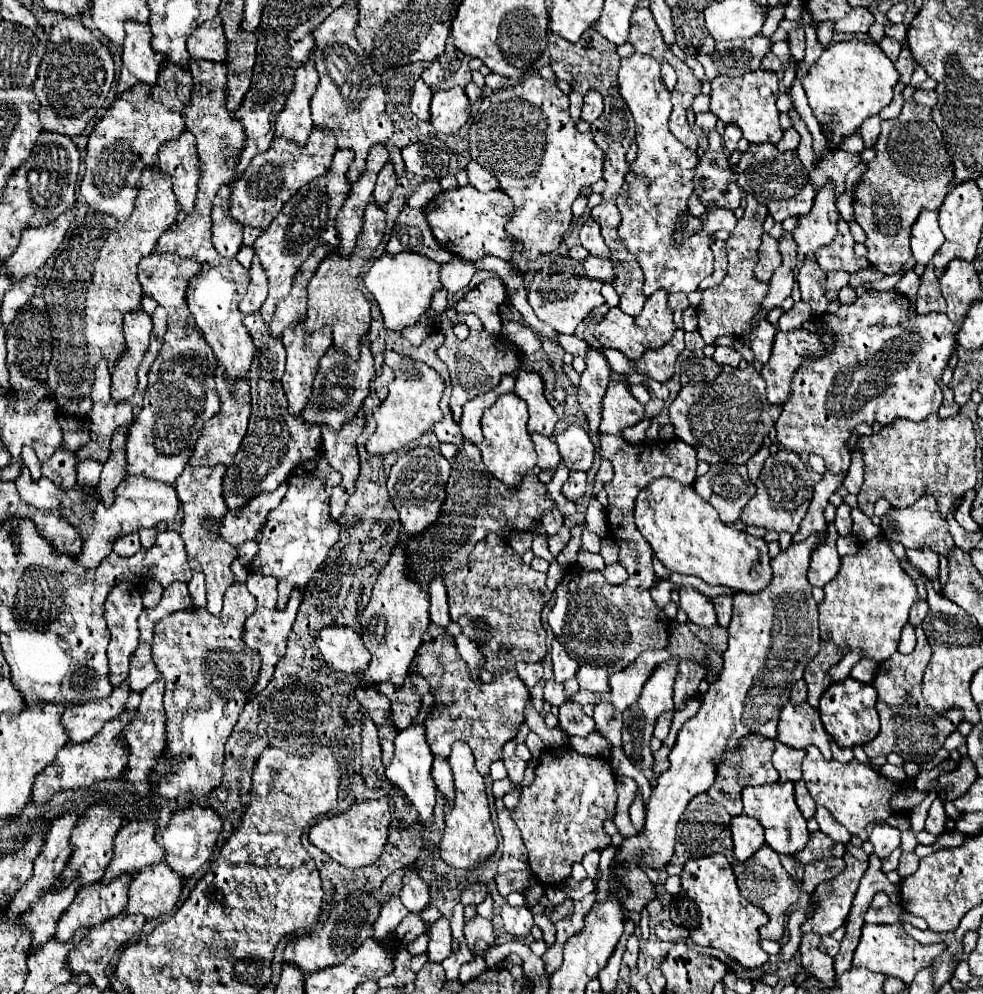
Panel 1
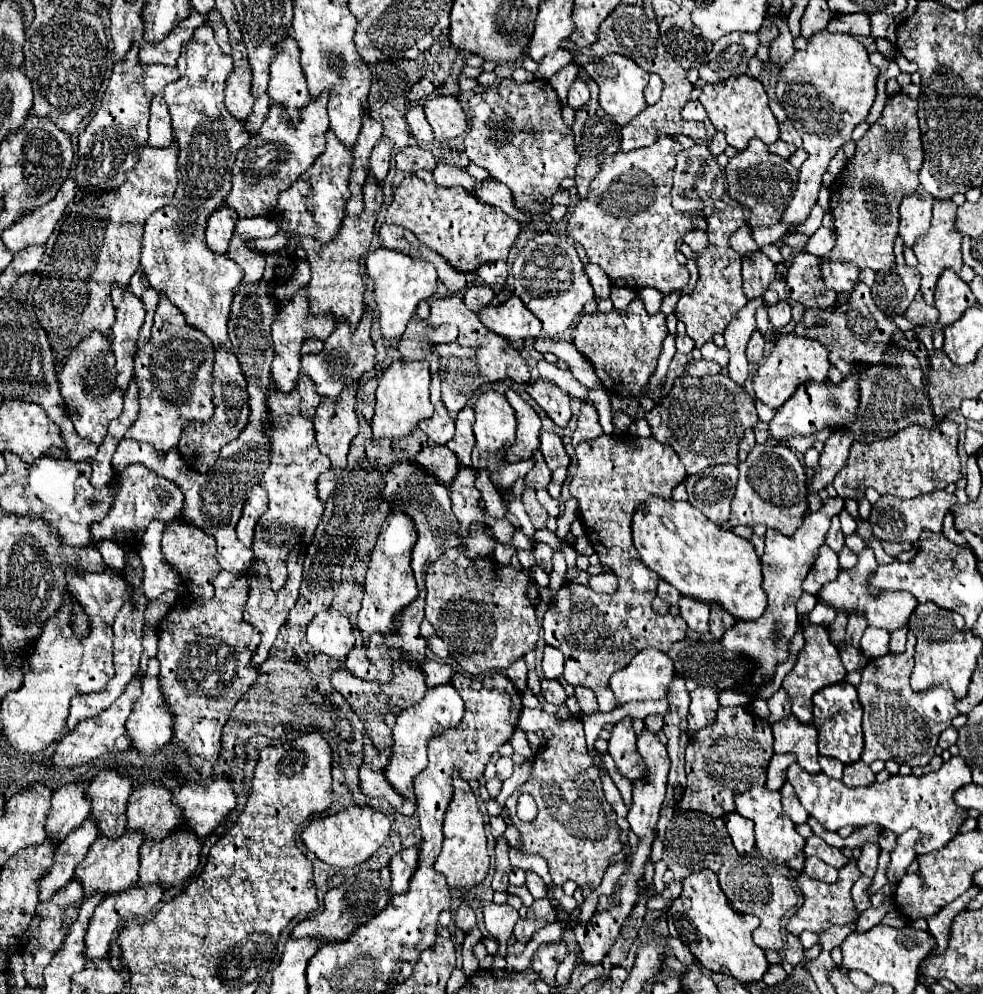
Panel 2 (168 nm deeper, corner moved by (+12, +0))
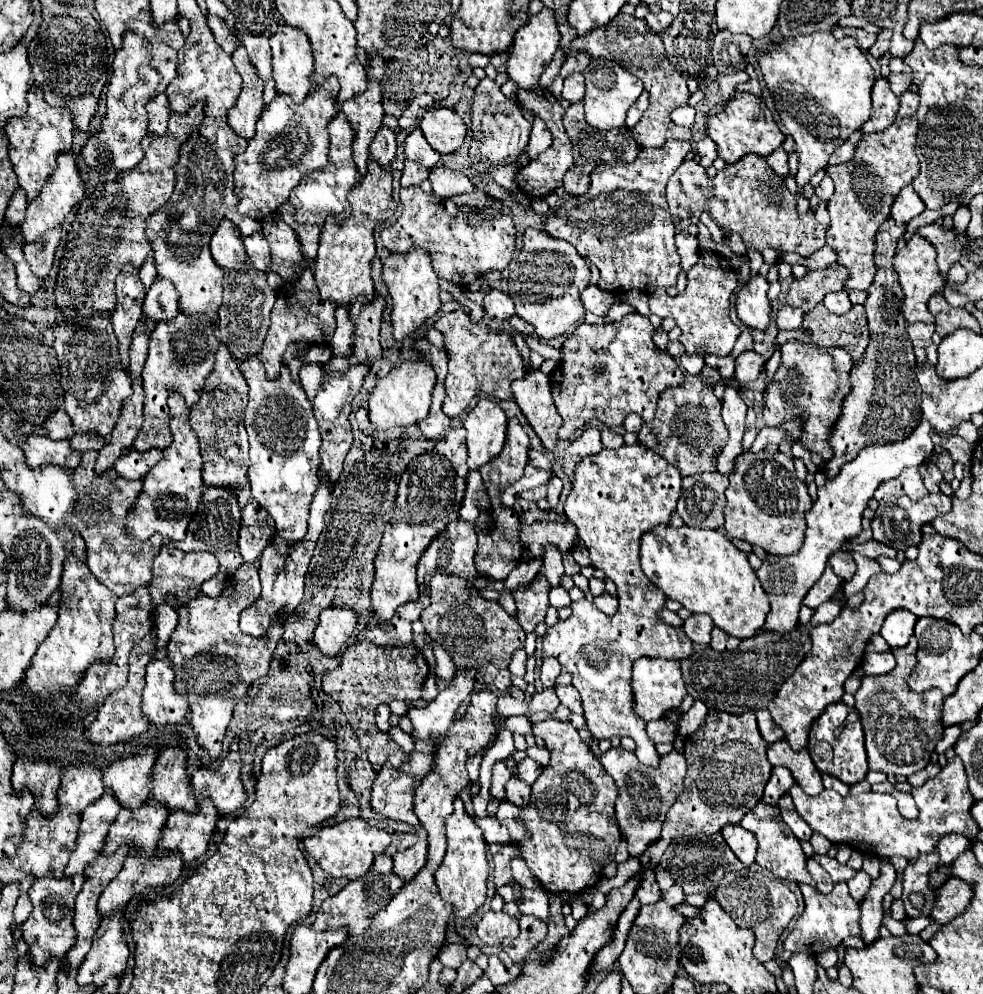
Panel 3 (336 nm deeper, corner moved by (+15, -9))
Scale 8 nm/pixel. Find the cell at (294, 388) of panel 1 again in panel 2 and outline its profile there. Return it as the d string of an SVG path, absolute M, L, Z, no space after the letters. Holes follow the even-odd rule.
M301 289L287 305L281 307L279 317L275 317L275 321L271 325L273 343L275 343L275 359L271 365L271 377L273 377L277 391L289 395L297 387L299 371L301 371L301 345L303 345L303 341L315 339L315 337L325 341L333 329L335 329L335 319L331 319L327 315L311 315L309 313L305 289Z

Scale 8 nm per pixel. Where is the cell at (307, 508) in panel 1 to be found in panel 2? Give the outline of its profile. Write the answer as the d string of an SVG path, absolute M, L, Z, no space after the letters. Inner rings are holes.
M271 389L267 399L269 417L273 421L273 427L267 431L267 435L271 437L271 465L263 473L259 485L269 495L269 509L255 527L255 539L251 549L255 553L255 561L267 565L273 591L279 591L285 585L287 555L291 551L299 551L299 557L303 557L313 541L313 535L323 519L325 509L325 505L317 497L315 483L317 477L331 467L329 459L317 449L311 419L299 415L299 401L301 397L297 391L293 391L291 395L283 395L275 389Z

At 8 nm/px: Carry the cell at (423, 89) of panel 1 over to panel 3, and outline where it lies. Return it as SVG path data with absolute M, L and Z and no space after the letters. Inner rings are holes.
M414 128L408 138L406 138L406 150L404 150L408 160L416 160L426 168L436 168L440 154L432 152L432 148L428 148L428 142L424 140L424 134L420 132L420 128Z

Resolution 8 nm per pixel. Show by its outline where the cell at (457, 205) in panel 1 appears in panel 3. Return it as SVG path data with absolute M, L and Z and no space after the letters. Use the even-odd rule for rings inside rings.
M410 186L410 188L402 188L400 190L400 202L402 202L402 216L388 228L384 228L380 232L384 246L390 252L406 252L410 250L410 246L422 246L432 254L432 262L436 268L436 274L456 286L466 286L472 284L474 280L478 280L480 276L484 276L490 270L498 270L502 272L514 254L516 248L516 228L514 228L514 216L508 208L500 208L500 212L496 208L488 210L488 212L460 212L458 206L452 206L450 200L442 200L436 194L426 194L422 192L420 186Z

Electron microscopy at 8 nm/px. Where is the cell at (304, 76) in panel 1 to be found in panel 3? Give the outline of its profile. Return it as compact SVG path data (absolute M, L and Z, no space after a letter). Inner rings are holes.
M278 24L270 38L270 48L276 90L292 96L292 100L300 104L312 88L310 76L314 72L314 56L308 36L300 28Z

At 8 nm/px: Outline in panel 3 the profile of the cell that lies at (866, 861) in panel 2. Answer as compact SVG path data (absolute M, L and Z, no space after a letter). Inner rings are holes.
M856 872L856 876L852 878L852 880L848 880L848 888L850 888L850 896L856 900L856 902L860 902L860 900L864 900L864 892L868 892L868 884L872 884L870 882L870 876L866 874L866 872Z

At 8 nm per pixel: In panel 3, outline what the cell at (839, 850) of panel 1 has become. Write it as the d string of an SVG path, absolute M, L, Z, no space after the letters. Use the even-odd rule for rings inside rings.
M816 854L814 860L818 860L824 866L824 870L832 876L834 882L848 882L856 874L856 870L852 870L848 864L840 864L836 858L830 858L830 856Z

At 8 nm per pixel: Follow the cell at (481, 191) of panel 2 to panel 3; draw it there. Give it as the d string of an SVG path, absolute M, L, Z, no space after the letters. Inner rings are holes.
M524 230L524 246L516 262L510 262L508 270L508 296L514 300L516 316L524 322L530 322L536 328L536 334L544 340L568 335L584 321L584 306L580 302L580 292L588 286L590 268L584 258L570 258L568 266L534 266L534 252L576 252L568 242L548 236L542 230Z

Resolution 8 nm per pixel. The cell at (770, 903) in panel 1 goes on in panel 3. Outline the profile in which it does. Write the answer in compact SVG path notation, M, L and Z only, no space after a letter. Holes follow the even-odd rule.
M736 860L728 872L724 872L724 880L716 884L716 900L724 908L724 912L736 922L738 928L750 928L756 934L756 946L754 946L754 956L762 964L772 960L778 938L796 914L798 902L794 892L788 888L788 884L780 878L776 878L770 870L764 870L758 864L744 866L740 860Z

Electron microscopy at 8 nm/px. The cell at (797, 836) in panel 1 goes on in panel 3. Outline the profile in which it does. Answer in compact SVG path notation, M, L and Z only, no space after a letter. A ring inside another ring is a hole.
M758 802L740 822L748 832L752 832L758 840L758 854L756 854L756 864L762 868L768 868L776 878L788 880L788 882L804 882L812 884L812 876L806 870L806 856L800 848L800 840L792 834L792 830L784 824L778 806L770 806L764 802Z

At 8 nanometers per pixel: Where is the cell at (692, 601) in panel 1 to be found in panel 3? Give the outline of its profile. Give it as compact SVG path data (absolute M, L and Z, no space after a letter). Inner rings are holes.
M692 614L690 618L684 620L684 632L696 644L710 644L712 628L714 628L714 622L706 614Z

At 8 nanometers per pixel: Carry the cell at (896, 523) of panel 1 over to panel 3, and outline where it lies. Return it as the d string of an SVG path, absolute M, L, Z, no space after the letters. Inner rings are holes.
M928 494L922 500L910 500L908 496L880 500L880 506L872 520L874 540L878 540L894 550L906 550L908 546L916 546L916 544L920 544L920 528L924 524L930 524L934 516L944 514L950 508L952 508L952 498L946 494Z

